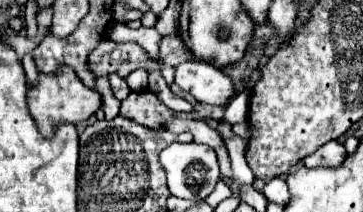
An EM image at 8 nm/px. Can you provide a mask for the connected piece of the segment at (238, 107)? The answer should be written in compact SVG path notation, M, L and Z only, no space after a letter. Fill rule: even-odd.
M242 91L228 103L222 121L232 125L234 121L246 121L246 115L248 115L248 95Z

